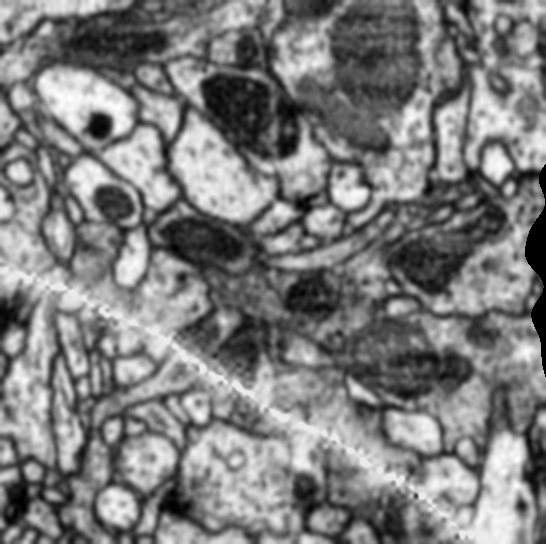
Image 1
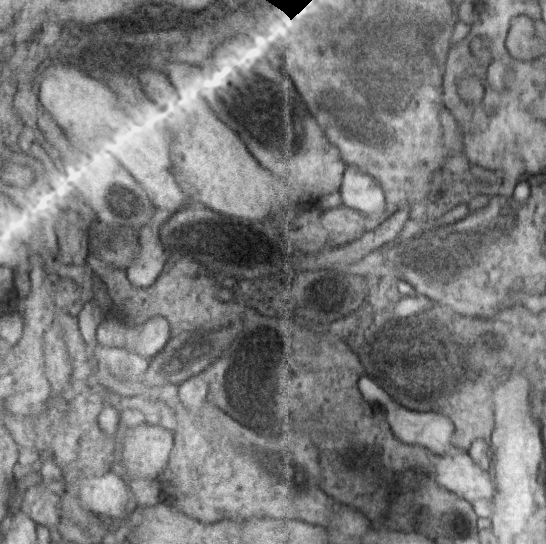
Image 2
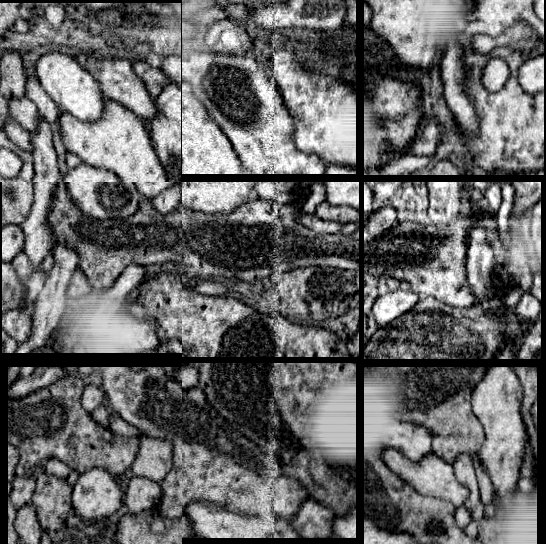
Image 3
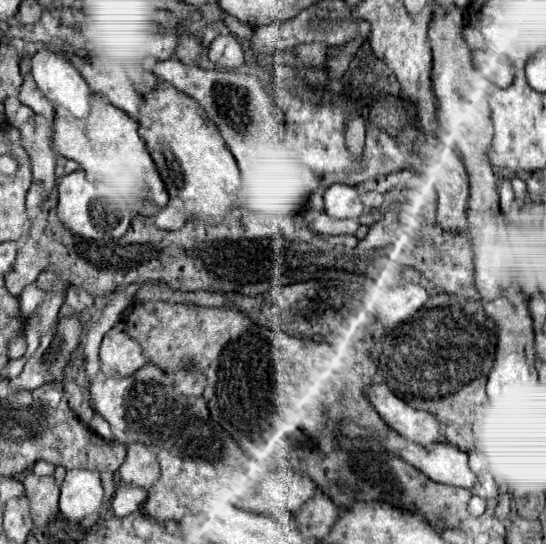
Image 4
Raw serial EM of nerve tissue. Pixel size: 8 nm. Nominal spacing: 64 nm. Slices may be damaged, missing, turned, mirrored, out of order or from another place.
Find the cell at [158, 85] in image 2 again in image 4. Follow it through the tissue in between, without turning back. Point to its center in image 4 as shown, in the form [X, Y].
[144, 81]

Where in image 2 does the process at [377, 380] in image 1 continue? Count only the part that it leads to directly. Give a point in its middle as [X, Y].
[415, 359]

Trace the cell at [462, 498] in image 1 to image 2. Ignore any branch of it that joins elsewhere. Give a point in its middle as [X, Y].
[456, 472]

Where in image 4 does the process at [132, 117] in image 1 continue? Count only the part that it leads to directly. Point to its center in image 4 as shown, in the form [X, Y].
[51, 69]

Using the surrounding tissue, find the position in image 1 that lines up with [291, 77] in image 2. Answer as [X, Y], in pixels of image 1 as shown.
[277, 77]

